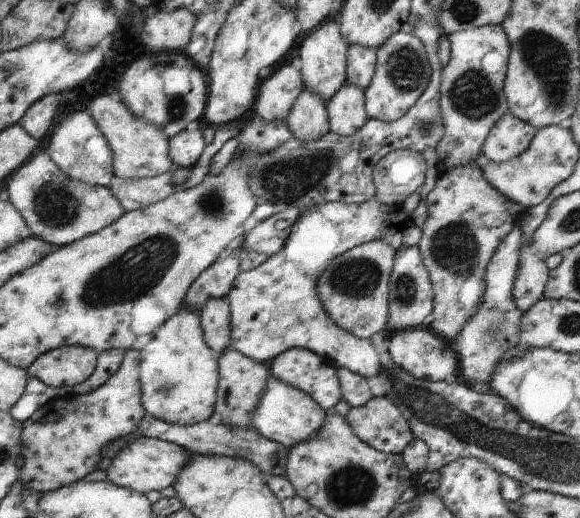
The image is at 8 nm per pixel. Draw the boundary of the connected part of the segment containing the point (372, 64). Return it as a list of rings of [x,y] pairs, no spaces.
[[[350,46],[347,55],[346,82],[365,90],[373,78],[376,67],[376,48]]]

